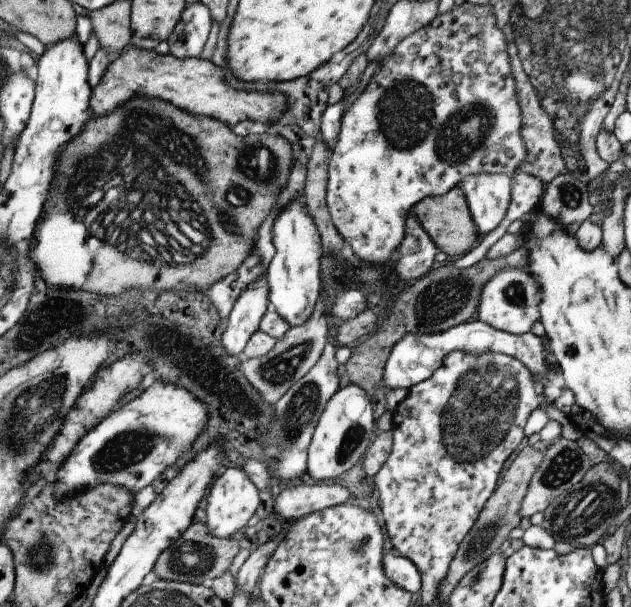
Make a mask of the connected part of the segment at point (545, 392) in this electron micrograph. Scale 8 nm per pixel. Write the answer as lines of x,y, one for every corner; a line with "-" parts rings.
471,320
471,323
460,323
452,328
446,329
444,332
418,334
411,332
405,334
405,337
394,345
390,358
386,363
384,371
385,388
403,387
410,390
414,385
429,379
439,366
443,363
445,357
450,351
459,350
467,352
471,355
481,355
482,353
495,352
513,356
518,359
531,374
535,375
537,381
542,385
542,400
563,411
566,415
573,419
577,416
591,419
592,415
577,407
574,395
565,385
562,371
558,368
551,350
543,346
541,338
533,333
525,332
521,335
510,334
503,330
496,330
488,325
487,322
481,320

